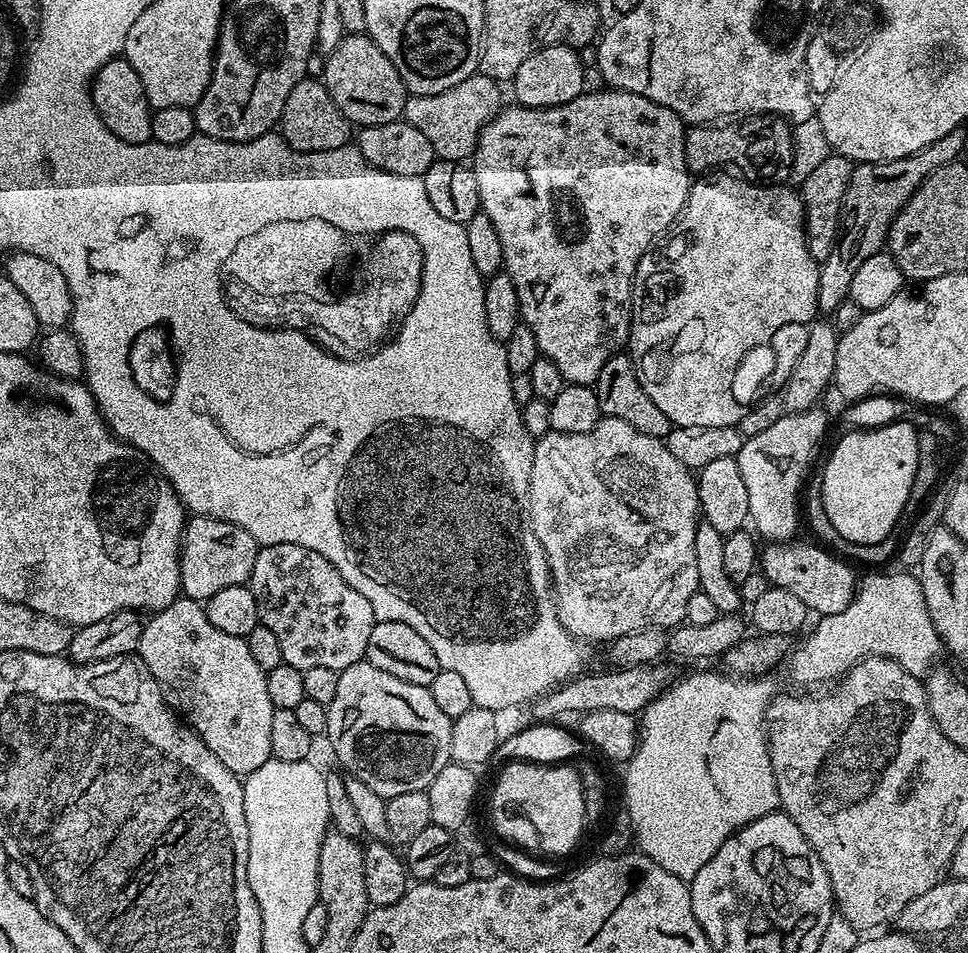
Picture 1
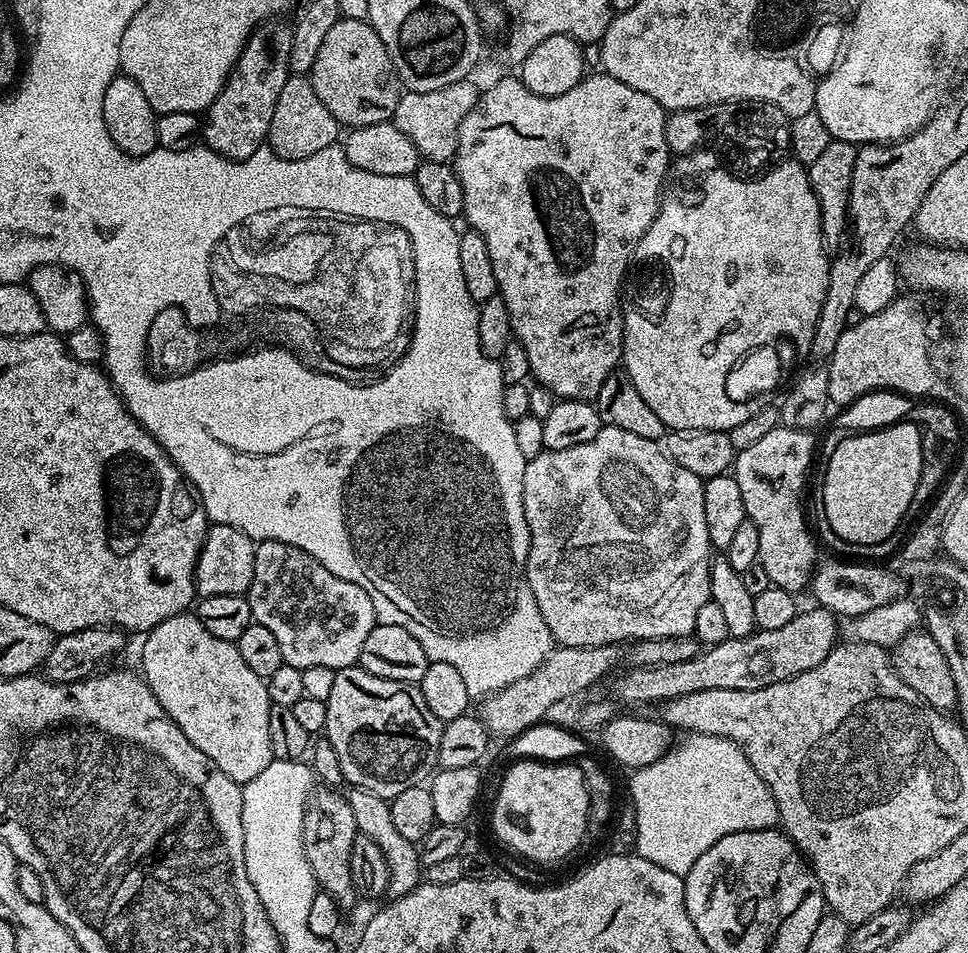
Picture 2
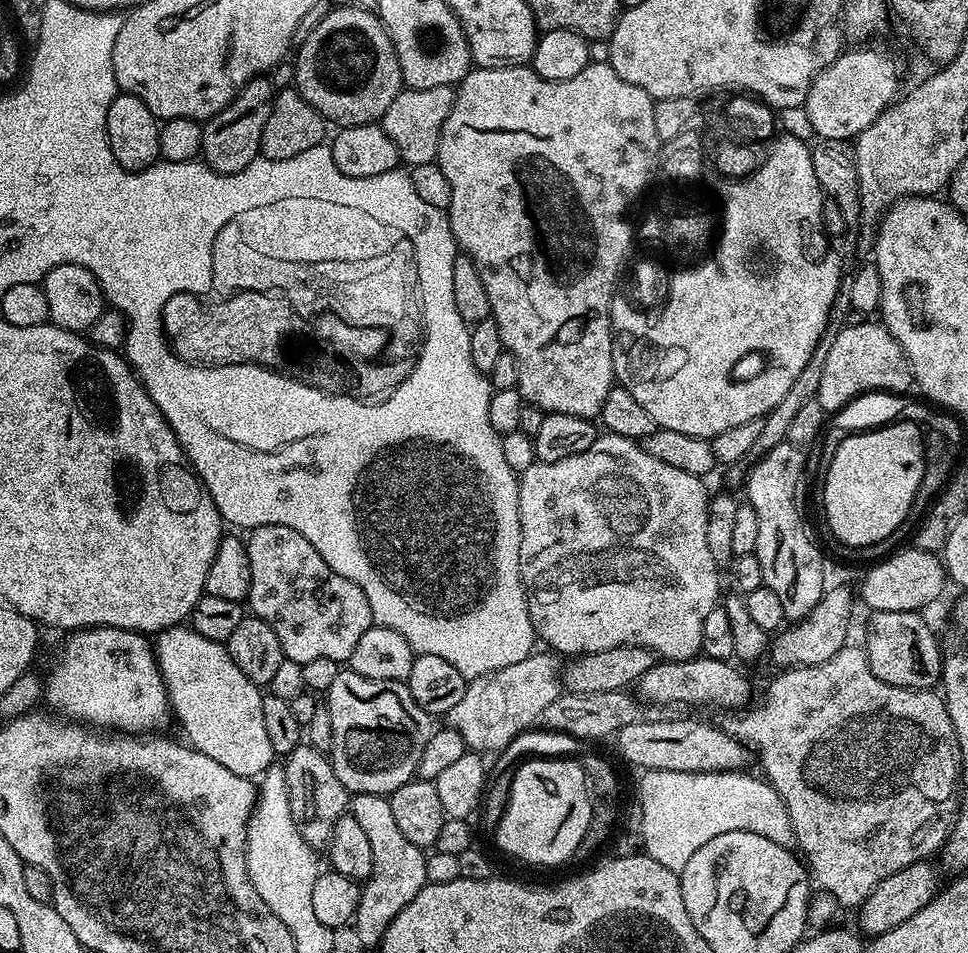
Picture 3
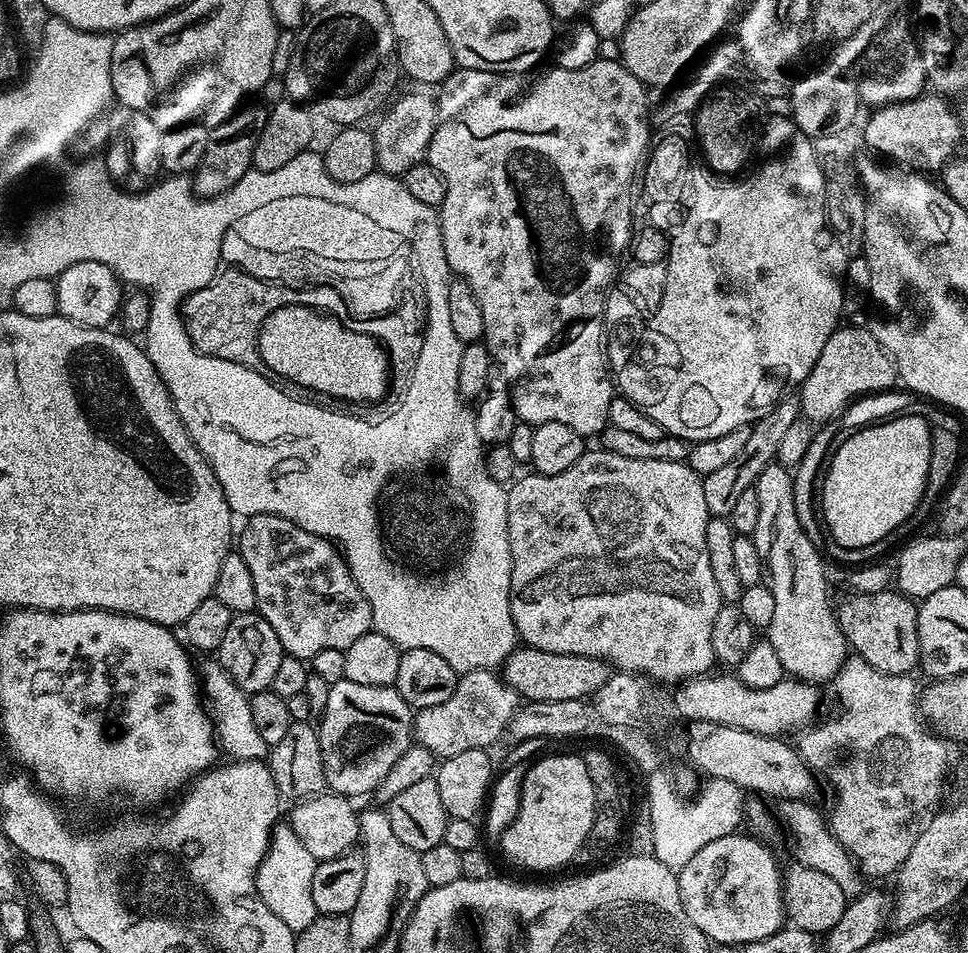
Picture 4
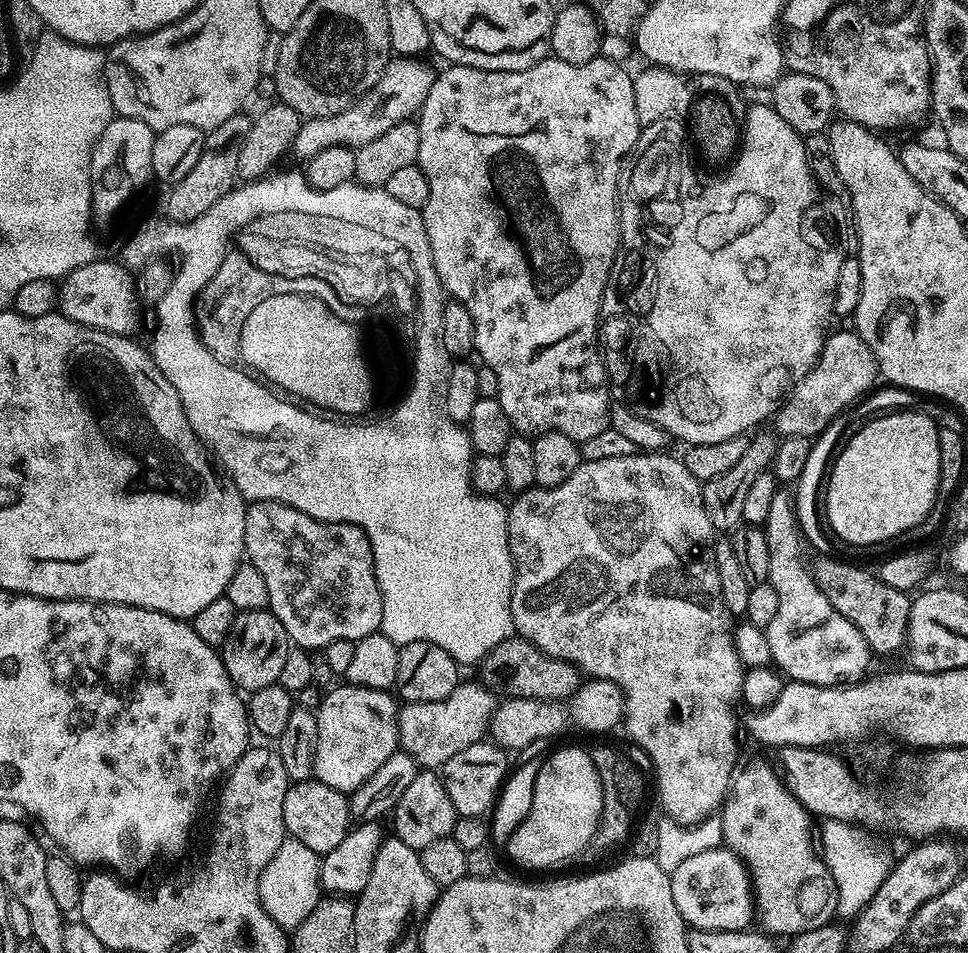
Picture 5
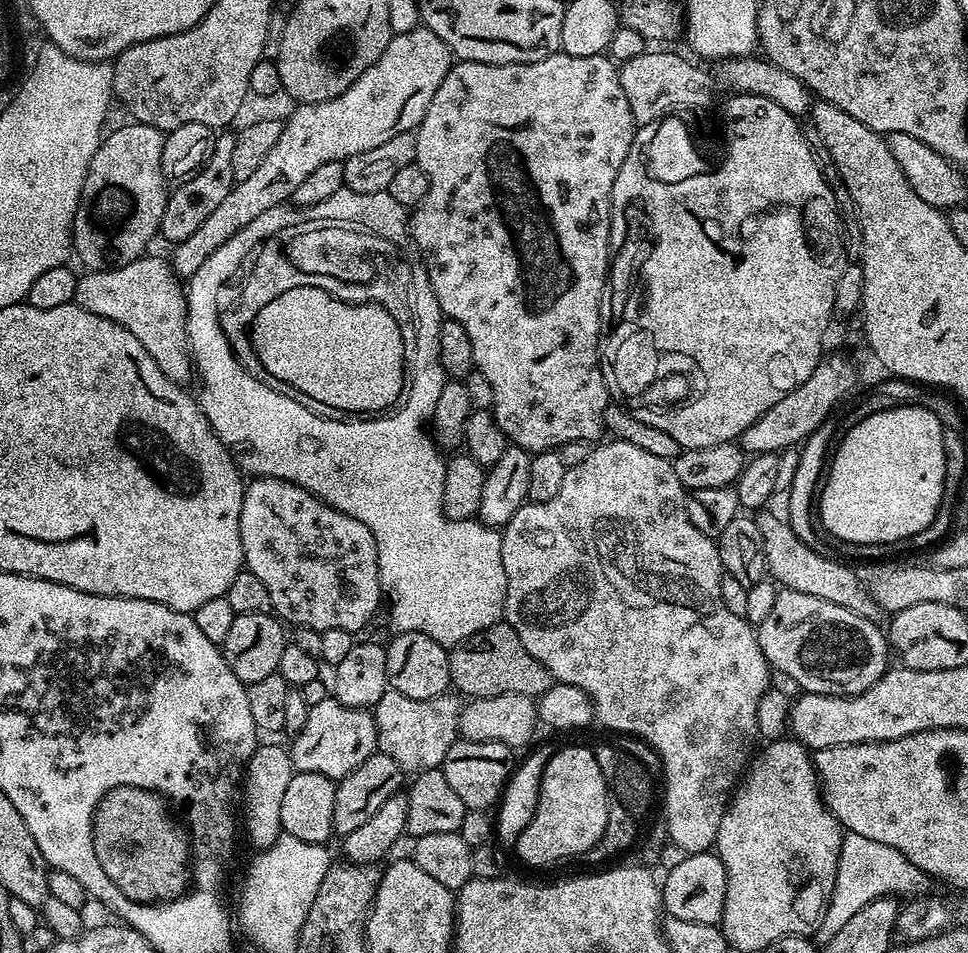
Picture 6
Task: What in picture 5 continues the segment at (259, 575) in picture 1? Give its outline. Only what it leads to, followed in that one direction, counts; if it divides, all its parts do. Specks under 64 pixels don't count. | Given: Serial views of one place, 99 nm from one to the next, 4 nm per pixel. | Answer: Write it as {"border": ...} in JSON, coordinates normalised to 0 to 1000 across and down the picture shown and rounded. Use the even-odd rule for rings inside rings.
{"border":[[[261,525],[255,530],[254,539],[254,560],[252,561],[252,581],[255,591],[271,602],[271,608],[275,611],[275,623],[277,624],[277,638],[286,646],[288,653],[294,658],[299,673],[305,679],[315,682],[333,682],[341,674],[350,672],[373,672],[383,665],[393,662],[395,653],[395,627],[393,626],[393,616],[388,610],[388,595],[384,592],[384,574],[378,565],[378,560],[369,550],[342,550],[336,546],[325,546],[320,544],[320,539],[312,539],[312,535],[304,535],[304,531],[295,531],[286,525]]]}

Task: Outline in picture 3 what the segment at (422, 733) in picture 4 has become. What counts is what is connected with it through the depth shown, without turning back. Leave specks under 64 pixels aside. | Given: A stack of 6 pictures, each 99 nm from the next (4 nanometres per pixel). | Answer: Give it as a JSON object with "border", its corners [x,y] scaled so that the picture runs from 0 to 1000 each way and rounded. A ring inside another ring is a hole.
{"border":[[[561,683],[544,688],[531,699],[482,715],[473,741],[461,749],[462,763],[477,770],[480,786],[493,791],[518,790],[533,772],[549,765],[557,757],[560,745],[580,730],[580,689]]]}

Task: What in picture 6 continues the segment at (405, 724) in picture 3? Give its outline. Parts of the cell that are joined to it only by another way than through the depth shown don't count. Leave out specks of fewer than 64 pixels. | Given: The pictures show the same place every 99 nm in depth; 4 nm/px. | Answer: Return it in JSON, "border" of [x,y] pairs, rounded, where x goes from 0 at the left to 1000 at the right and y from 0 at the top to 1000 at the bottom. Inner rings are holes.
{"border":[[[340,732],[319,743],[316,762],[301,776],[302,804],[306,810],[327,810],[350,821],[389,788],[388,753],[383,746],[353,741],[353,737]]]}

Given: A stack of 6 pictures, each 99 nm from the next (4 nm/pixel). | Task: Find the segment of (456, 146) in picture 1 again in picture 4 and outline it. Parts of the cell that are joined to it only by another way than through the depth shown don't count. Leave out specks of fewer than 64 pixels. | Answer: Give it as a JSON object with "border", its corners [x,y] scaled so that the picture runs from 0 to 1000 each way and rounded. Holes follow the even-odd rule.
{"border":[[[430,95],[434,97],[421,97],[418,101],[410,100],[400,110],[399,116],[392,123],[394,126],[389,128],[384,139],[388,158],[388,176],[410,187],[416,186],[417,180],[424,178],[424,174],[439,171],[444,145],[450,135],[452,125],[450,105],[438,98],[441,95]]]}

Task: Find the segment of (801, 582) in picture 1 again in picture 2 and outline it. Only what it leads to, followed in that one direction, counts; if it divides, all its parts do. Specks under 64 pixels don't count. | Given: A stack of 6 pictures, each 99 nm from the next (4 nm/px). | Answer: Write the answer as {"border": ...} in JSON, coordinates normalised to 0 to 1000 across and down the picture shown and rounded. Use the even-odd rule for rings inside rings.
{"border":[[[864,588],[857,589],[856,592],[848,591],[837,605],[837,622],[839,621],[840,627],[843,629],[840,631],[854,642],[861,642],[866,648],[872,648],[872,646],[883,648],[895,644],[899,640],[907,640],[907,636],[921,634],[925,630],[931,629],[935,624],[933,611],[919,597],[908,596],[905,592],[876,591],[880,592],[867,592]]]}

